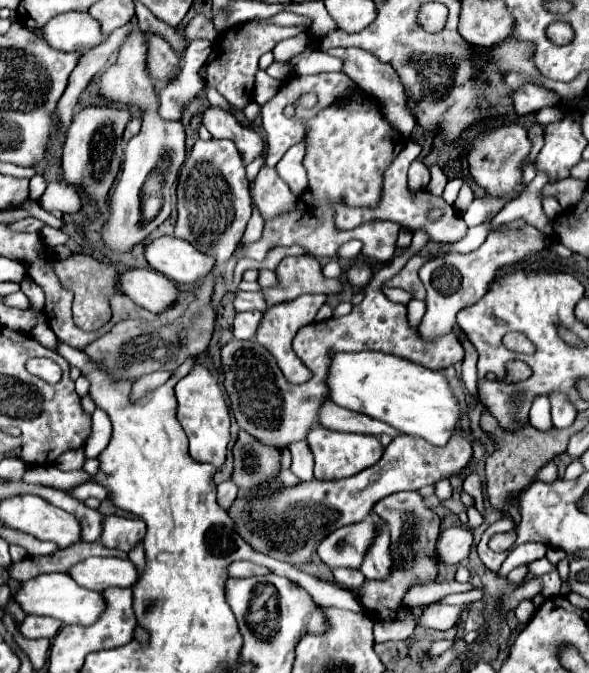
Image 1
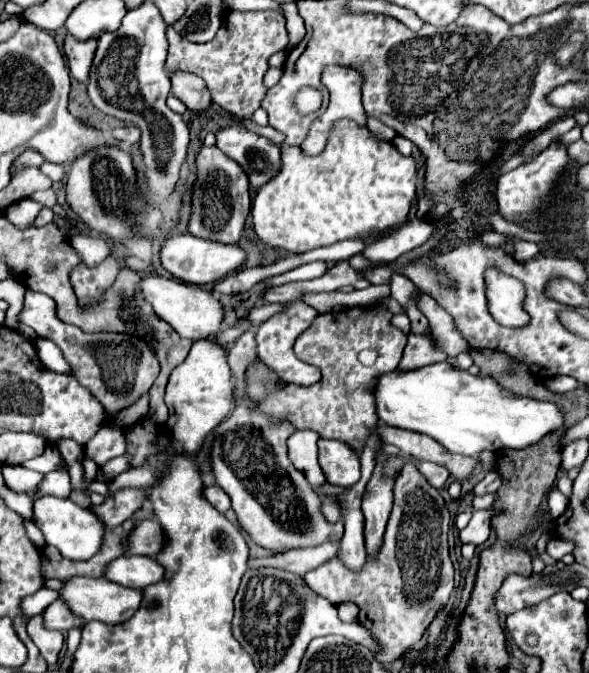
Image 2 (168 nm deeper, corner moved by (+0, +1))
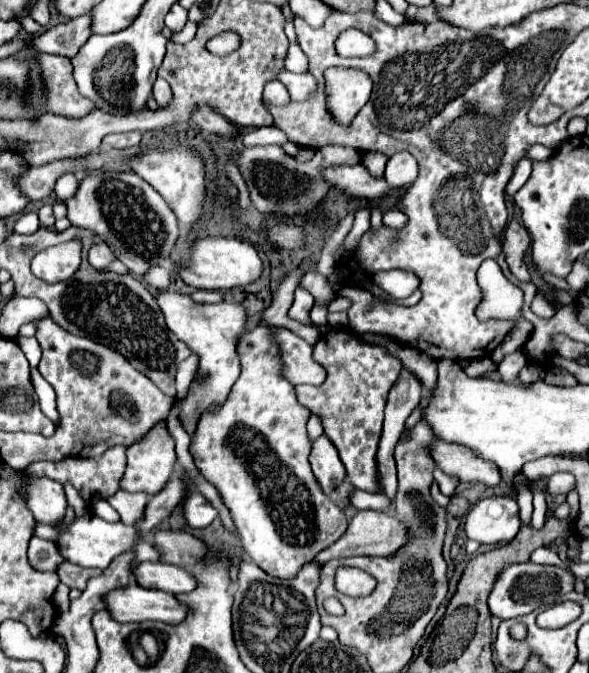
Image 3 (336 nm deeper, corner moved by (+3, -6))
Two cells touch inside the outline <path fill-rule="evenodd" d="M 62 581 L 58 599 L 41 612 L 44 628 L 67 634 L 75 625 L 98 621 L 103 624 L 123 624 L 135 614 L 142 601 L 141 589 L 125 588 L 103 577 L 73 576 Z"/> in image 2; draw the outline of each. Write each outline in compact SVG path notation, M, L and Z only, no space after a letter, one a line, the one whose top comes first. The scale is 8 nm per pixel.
M73 576L61 581L58 599L64 602L73 617L83 623L98 621L108 625L123 624L135 614L142 601L141 589L125 588L103 577Z
M60 599L52 602L41 614L42 618L44 618L44 628L49 630L67 634L73 626L80 624L83 627L85 625L77 617L73 617L72 612L69 612L69 609L65 607L64 602L60 601Z

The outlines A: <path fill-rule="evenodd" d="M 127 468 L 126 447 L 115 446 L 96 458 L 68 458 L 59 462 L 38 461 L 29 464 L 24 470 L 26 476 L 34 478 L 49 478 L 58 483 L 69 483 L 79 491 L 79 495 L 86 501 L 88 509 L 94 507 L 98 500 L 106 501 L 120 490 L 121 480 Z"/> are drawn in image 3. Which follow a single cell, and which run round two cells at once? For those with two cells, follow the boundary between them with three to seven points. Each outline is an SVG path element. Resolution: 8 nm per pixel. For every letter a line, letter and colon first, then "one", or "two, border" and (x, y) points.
A: one

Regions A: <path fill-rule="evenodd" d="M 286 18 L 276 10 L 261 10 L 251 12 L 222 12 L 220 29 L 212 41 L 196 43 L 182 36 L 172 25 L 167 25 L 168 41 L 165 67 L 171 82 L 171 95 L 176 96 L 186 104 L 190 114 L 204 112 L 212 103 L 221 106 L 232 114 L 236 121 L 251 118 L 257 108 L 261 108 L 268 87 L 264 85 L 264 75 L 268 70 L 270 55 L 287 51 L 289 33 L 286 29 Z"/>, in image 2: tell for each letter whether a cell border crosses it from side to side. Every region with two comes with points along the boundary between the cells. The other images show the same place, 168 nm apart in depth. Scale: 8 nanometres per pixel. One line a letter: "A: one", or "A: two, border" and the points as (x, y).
A: two, border (168, 72), (170, 70), (182, 69), (197, 74), (203, 80), (208, 95), (213, 102)

